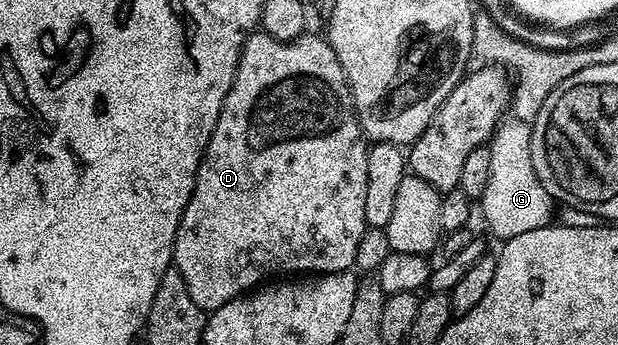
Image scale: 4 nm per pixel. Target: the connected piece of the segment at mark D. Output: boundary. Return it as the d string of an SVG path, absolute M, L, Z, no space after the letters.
M263 30L253 32L244 43L244 53L236 67L230 94L226 94L218 122L214 126L214 134L210 134L210 142L198 166L192 197L182 214L174 242L172 262L182 274L182 282L186 282L186 290L190 290L190 298L194 298L194 302L198 302L198 306L210 314L218 306L226 306L226 302L234 297L243 296L263 285L269 278L349 271L360 252L360 239L366 233L366 158L369 147L369 141L356 116L346 74L323 35L305 34L296 40L279 40Z

